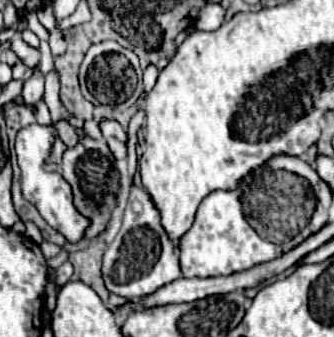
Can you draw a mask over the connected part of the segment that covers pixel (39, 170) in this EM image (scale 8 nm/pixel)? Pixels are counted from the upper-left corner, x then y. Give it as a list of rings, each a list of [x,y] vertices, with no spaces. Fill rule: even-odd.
[[[30,124],[22,128],[16,136],[16,152],[18,152],[18,164],[22,170],[20,184],[22,184],[22,194],[24,198],[34,204],[40,212],[40,216],[54,228],[58,230],[68,242],[78,242],[84,236],[84,230],[88,228],[88,220],[80,216],[72,204],[72,190],[70,184],[58,174],[58,172],[46,172],[45,164],[51,154],[52,146],[56,136],[54,126],[40,126],[40,124]]]

